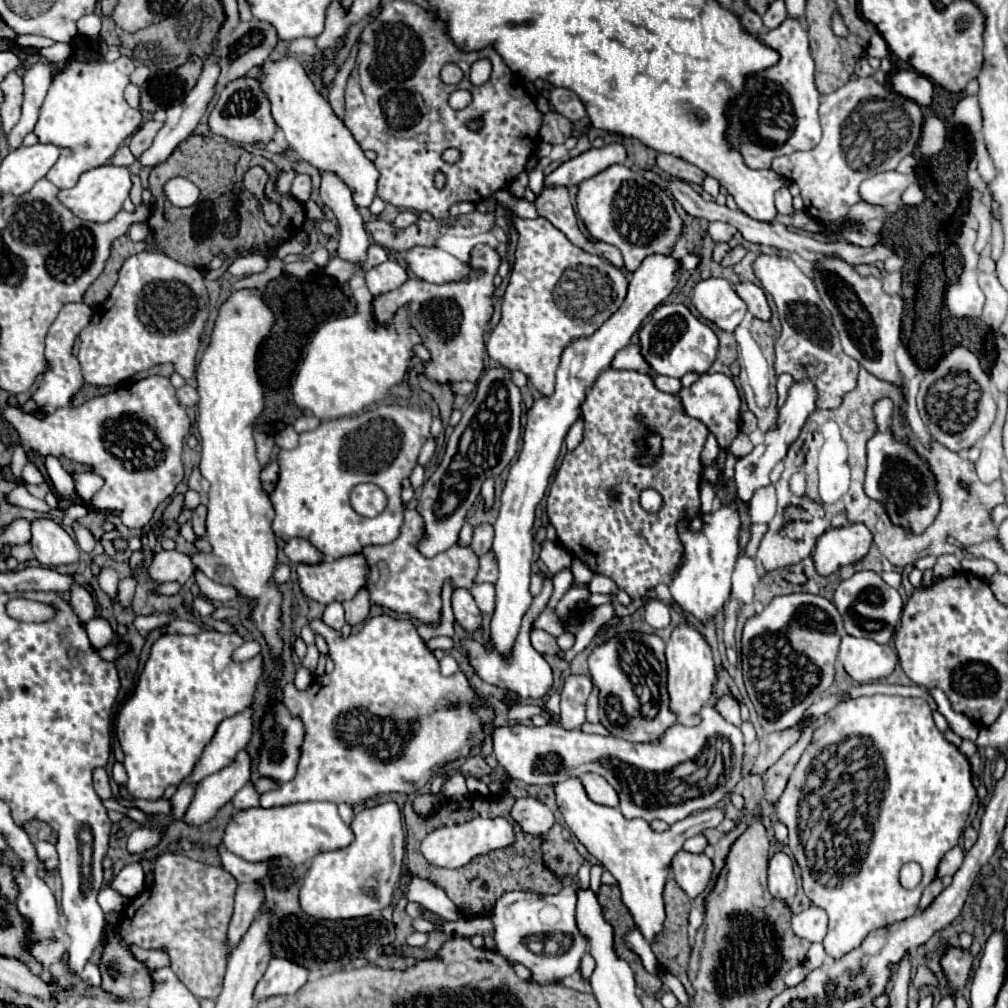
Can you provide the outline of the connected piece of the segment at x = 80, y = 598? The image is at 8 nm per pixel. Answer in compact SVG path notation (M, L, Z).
M71 587L71 605L81 622L86 623L95 617L93 595L85 587Z

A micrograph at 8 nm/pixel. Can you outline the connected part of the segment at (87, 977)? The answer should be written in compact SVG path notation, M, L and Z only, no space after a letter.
M89 961L87 965L85 965L85 969L81 971L81 975L79 975L83 981L89 981L89 983L93 983L93 985L101 985L101 977L99 977L99 969L97 969L97 965L93 963L93 961Z

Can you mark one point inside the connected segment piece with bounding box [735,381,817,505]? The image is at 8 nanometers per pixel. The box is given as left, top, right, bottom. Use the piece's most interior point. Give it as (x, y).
(752, 472)

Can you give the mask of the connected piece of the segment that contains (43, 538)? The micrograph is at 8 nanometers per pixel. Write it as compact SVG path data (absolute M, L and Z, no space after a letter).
M41 517L31 521L31 547L35 557L45 567L71 565L79 557L79 547L71 539L71 535L53 519Z

